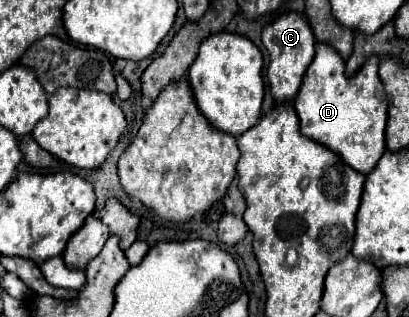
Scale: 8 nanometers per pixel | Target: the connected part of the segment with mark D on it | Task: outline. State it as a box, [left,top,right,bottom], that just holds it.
[293,44,387,174]

